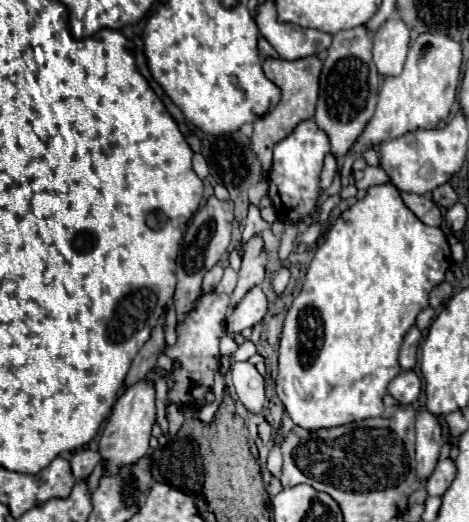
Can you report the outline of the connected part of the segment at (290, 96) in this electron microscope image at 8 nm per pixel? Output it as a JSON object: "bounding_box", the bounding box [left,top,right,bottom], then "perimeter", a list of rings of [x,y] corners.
{"bounding_box":[252,56,322,172],"perimeter":[[[306,56],[300,60],[292,60],[292,62],[282,60],[282,58],[266,58],[264,60],[264,74],[282,90],[282,100],[278,102],[278,106],[254,122],[252,146],[254,146],[254,152],[258,154],[262,168],[266,172],[272,166],[272,148],[276,146],[276,142],[286,138],[300,120],[308,120],[314,116],[314,108],[316,108],[316,100],[318,100],[320,70],[322,70],[322,62],[318,56]]]}

